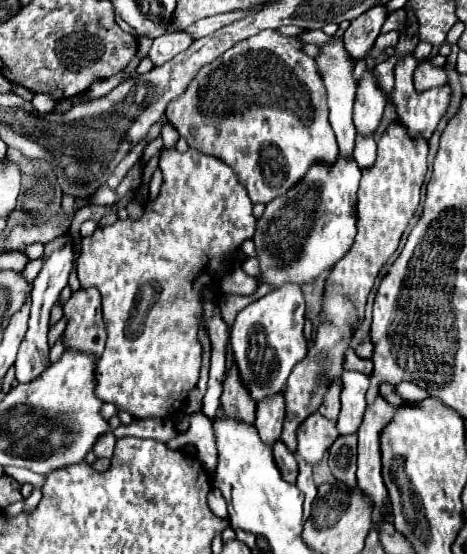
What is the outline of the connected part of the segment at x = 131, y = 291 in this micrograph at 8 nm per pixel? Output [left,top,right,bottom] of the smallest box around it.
[77,148,257,418]

